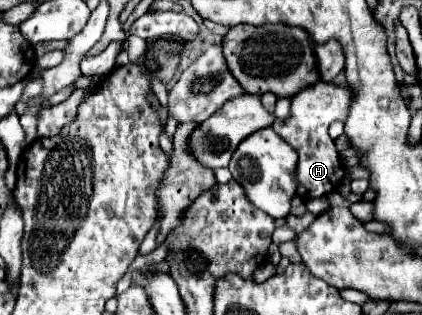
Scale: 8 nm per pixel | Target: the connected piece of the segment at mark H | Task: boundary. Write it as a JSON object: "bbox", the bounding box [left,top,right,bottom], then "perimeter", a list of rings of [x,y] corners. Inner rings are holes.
{"bbox":[272,82,350,198],"perimeter":[[[316,82],[302,88],[298,94],[290,98],[290,116],[284,122],[274,122],[272,128],[278,136],[284,138],[298,152],[296,164],[296,184],[298,194],[302,198],[318,198],[336,190],[340,180],[344,178],[344,168],[340,164],[340,154],[334,146],[334,140],[328,136],[328,126],[334,120],[346,120],[350,106],[350,90],[338,88],[334,84]]]}

